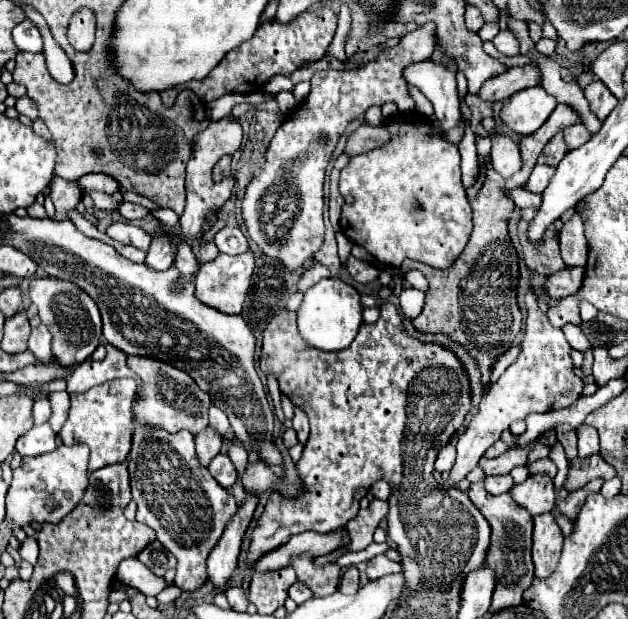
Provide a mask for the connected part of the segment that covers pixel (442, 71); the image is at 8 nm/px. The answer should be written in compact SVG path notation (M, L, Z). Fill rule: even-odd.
M424 59L404 69L408 85L416 87L434 107L434 115L442 123L444 131L452 129L460 121L460 97L456 87L456 75L442 61Z

